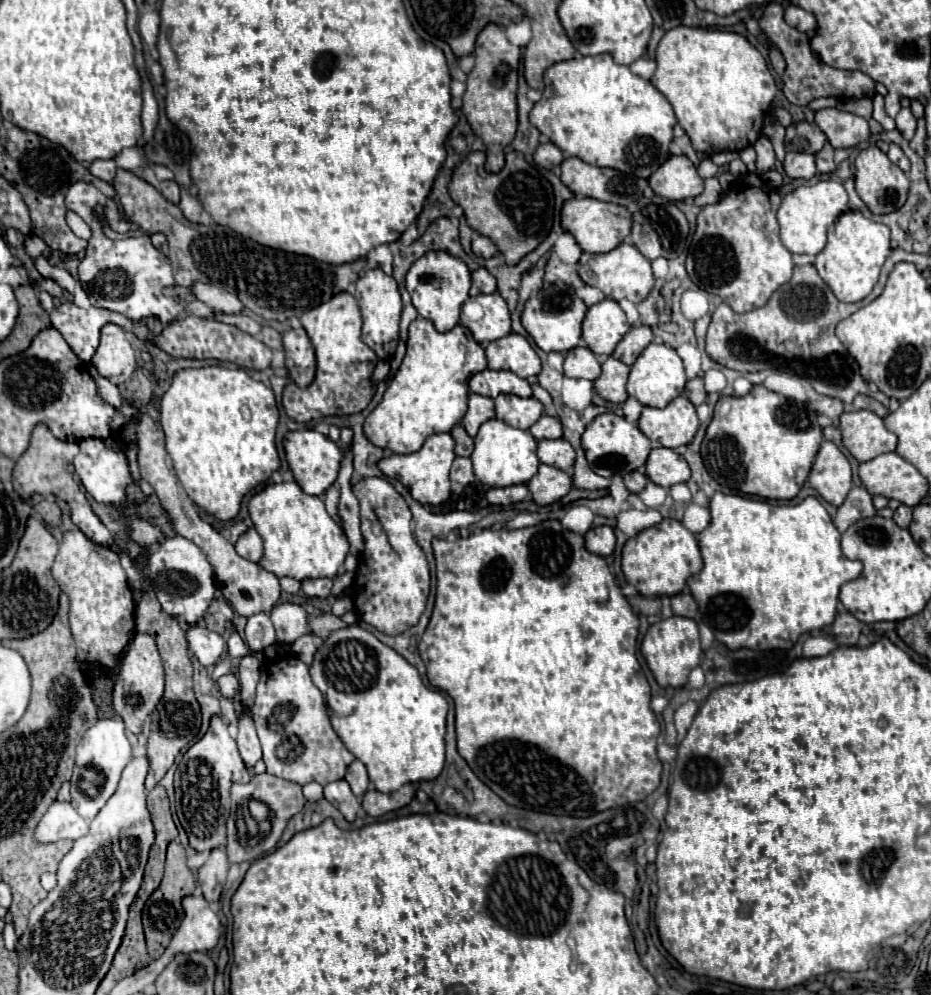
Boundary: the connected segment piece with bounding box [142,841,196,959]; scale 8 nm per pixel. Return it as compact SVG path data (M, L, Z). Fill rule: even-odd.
M172 841L168 845L168 855L166 855L166 871L164 871L164 877L162 877L162 883L160 887L150 895L150 899L146 901L144 909L142 909L142 923L144 923L144 935L146 935L146 945L148 945L148 955L152 959L158 959L164 949L168 947L172 935L176 933L182 917L184 917L184 911L182 911L182 897L184 895L190 895L196 887L196 879L194 879L194 873L188 869L186 865L186 851L184 847L178 843L178 841Z

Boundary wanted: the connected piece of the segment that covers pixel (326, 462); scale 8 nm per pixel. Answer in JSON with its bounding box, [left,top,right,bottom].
[284,429,342,495]

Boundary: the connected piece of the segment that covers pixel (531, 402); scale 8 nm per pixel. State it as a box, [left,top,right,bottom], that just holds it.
[494,395,542,429]

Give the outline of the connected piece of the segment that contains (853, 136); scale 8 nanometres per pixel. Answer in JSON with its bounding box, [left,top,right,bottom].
[816,109,870,149]

